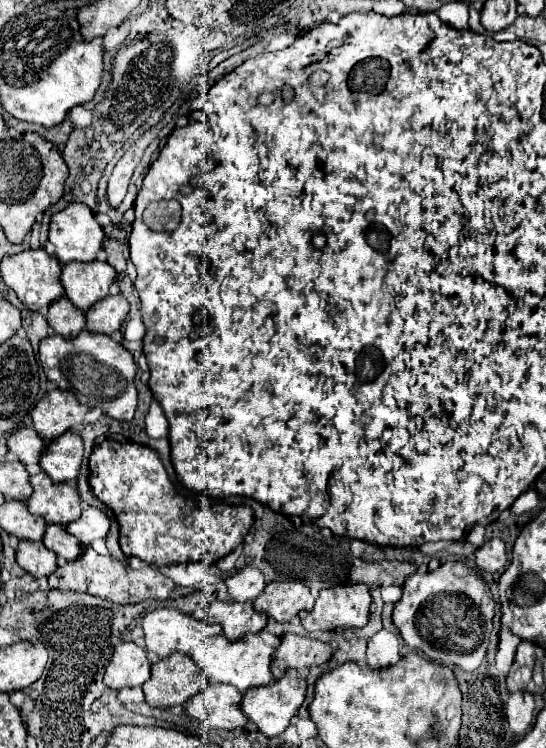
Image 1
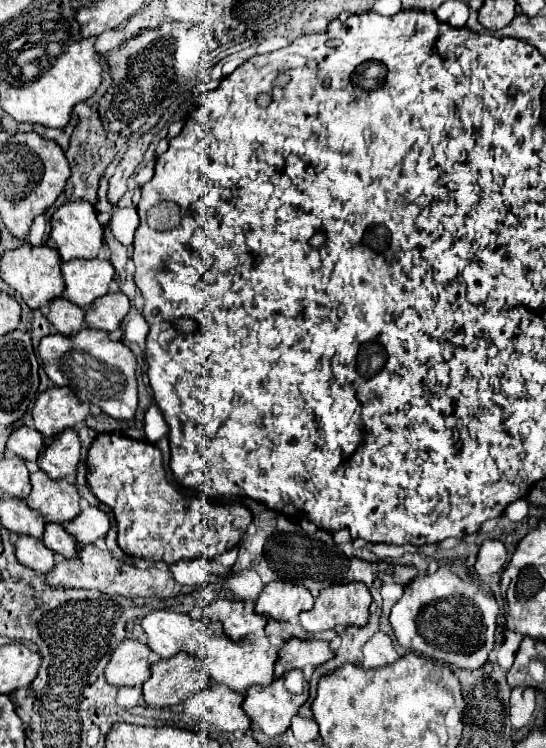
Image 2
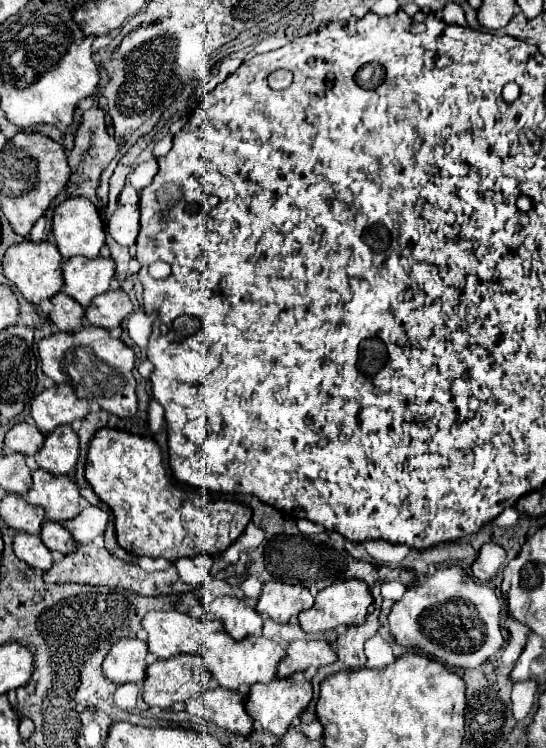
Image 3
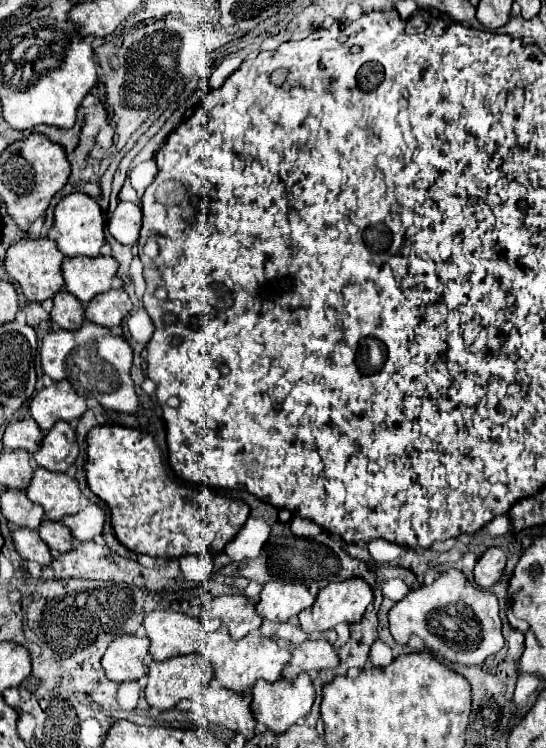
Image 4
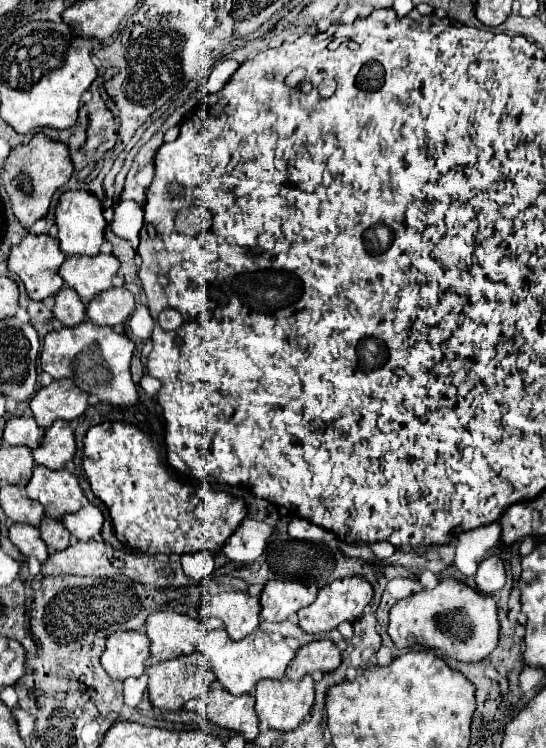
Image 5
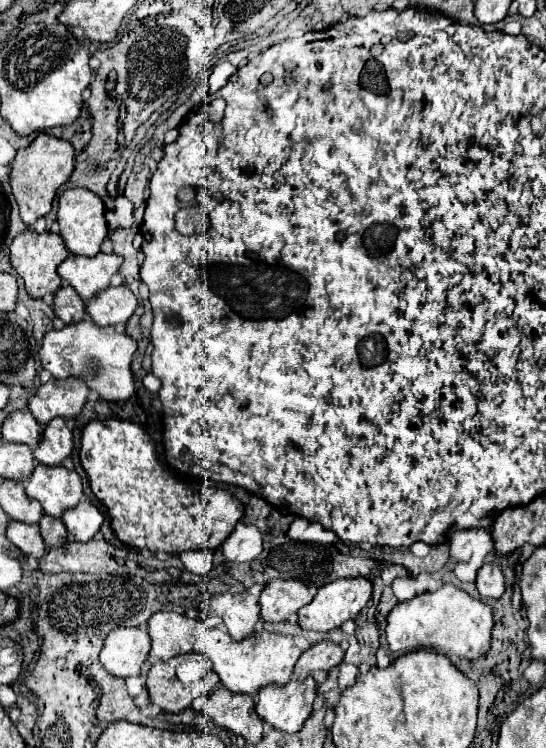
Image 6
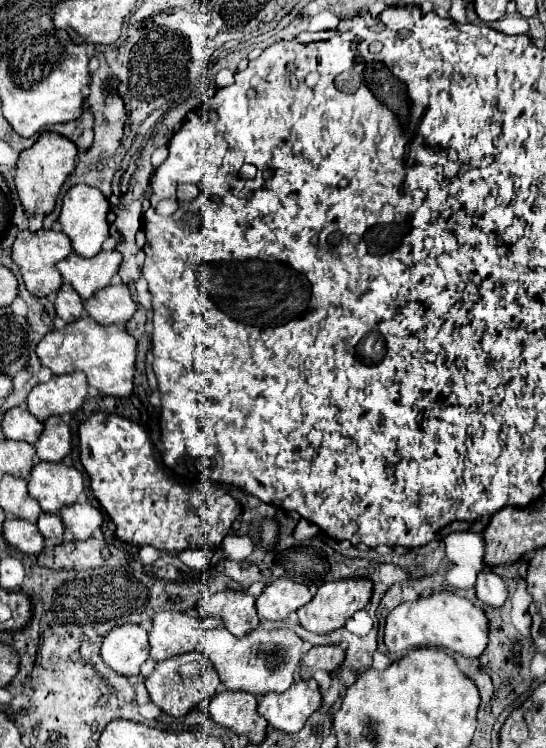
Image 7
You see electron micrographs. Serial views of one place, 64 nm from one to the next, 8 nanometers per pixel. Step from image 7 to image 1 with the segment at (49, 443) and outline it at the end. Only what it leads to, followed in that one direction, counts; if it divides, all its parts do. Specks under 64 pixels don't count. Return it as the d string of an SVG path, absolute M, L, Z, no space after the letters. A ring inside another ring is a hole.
M68 430L48 444L40 458L40 466L56 484L74 482L80 474L82 456L84 456L82 438L76 432Z

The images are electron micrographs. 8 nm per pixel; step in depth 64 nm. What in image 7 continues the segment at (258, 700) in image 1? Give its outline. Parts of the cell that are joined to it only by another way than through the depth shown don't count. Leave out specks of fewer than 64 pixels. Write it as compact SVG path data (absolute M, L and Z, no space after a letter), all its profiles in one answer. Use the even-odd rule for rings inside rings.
M314 678L294 682L288 692L268 692L258 702L258 712L268 724L282 732L298 732L308 716L318 710L322 702L320 688Z

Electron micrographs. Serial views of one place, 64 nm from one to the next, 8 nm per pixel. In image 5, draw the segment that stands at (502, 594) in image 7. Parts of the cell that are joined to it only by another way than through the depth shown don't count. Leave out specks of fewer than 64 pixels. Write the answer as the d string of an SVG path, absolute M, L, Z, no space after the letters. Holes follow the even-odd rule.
M496 554L484 558L478 564L478 572L476 572L476 586L480 592L484 594L494 594L504 586L506 580L506 572L504 572L504 560ZM450 576L438 582L432 590L416 592L390 608L388 634L398 648L406 648L410 638L416 638L424 648L434 648L444 656L460 662L480 662L498 646L500 620L492 596L484 596L466 582Z

